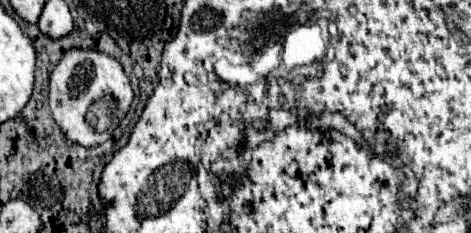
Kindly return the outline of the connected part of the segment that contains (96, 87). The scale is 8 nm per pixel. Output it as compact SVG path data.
M72 48L62 56L62 60L56 64L56 68L50 74L50 112L52 112L52 118L62 128L62 132L80 146L90 148L90 146L98 146L98 144L106 142L112 136L114 128L118 126L114 122L112 128L108 128L106 132L96 132L86 124L86 110L90 108L90 104L94 100L98 100L106 94L116 96L118 110L120 110L118 120L122 120L128 114L130 104L134 100L132 82L126 76L122 64L104 52Z

